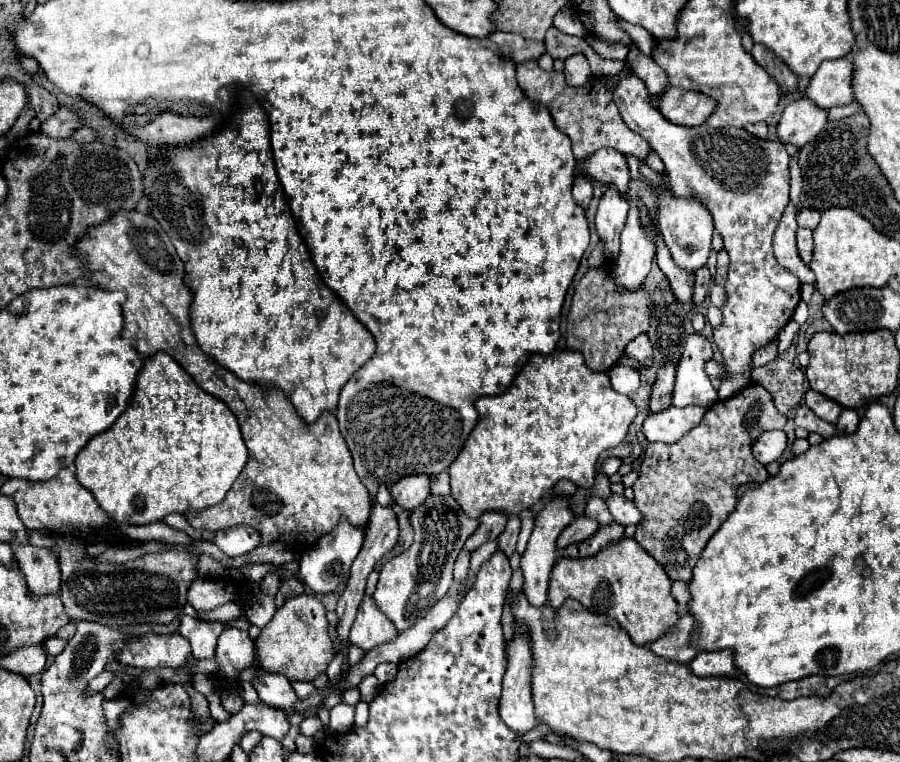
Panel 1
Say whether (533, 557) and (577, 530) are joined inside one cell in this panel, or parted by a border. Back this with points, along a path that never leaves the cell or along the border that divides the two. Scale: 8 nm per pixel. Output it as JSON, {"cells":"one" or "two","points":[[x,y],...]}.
{"cells":"two","points":[[560,554],[556,552],[556,540],[561,536],[562,530],[568,524],[571,524],[575,517]]}

